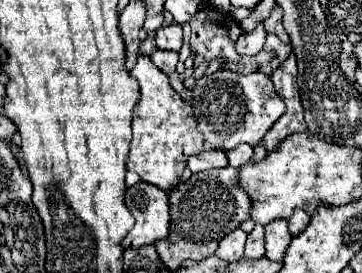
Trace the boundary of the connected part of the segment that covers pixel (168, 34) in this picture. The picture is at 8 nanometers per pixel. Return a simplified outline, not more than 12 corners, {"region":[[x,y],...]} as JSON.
{"region":[[181,25],[155,31],[157,49],[181,49]]}

